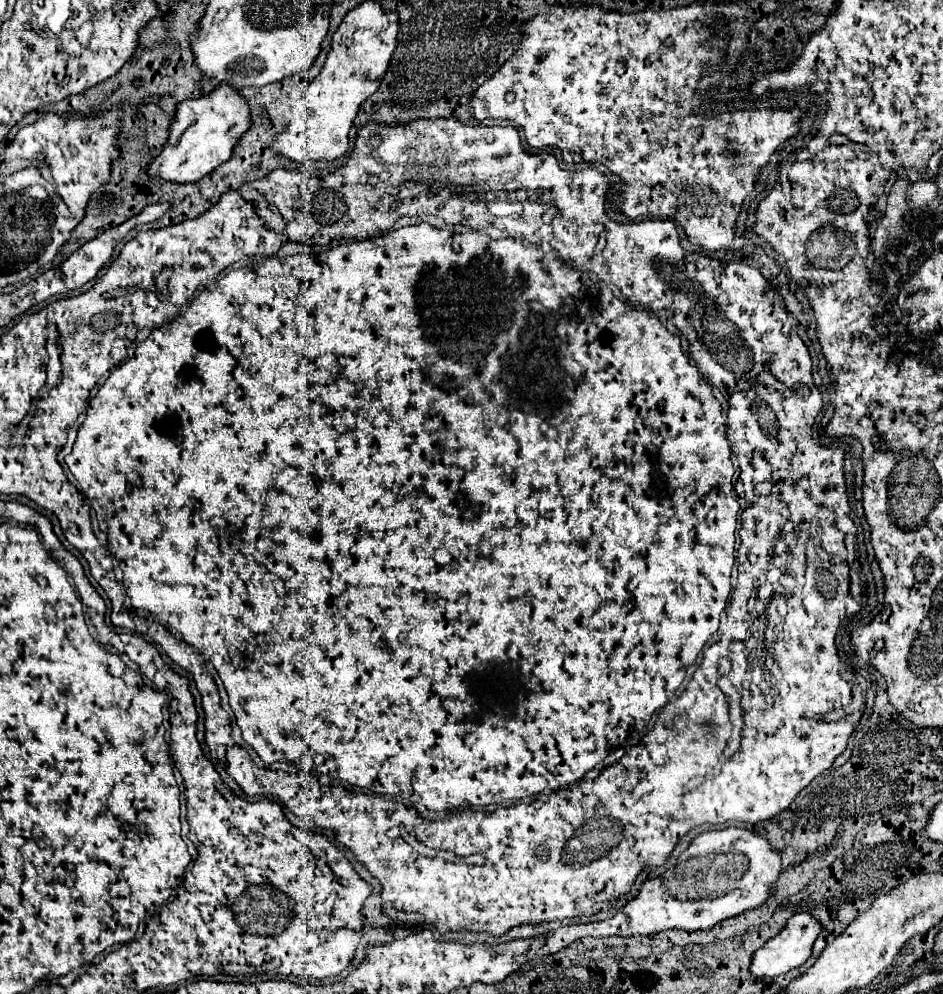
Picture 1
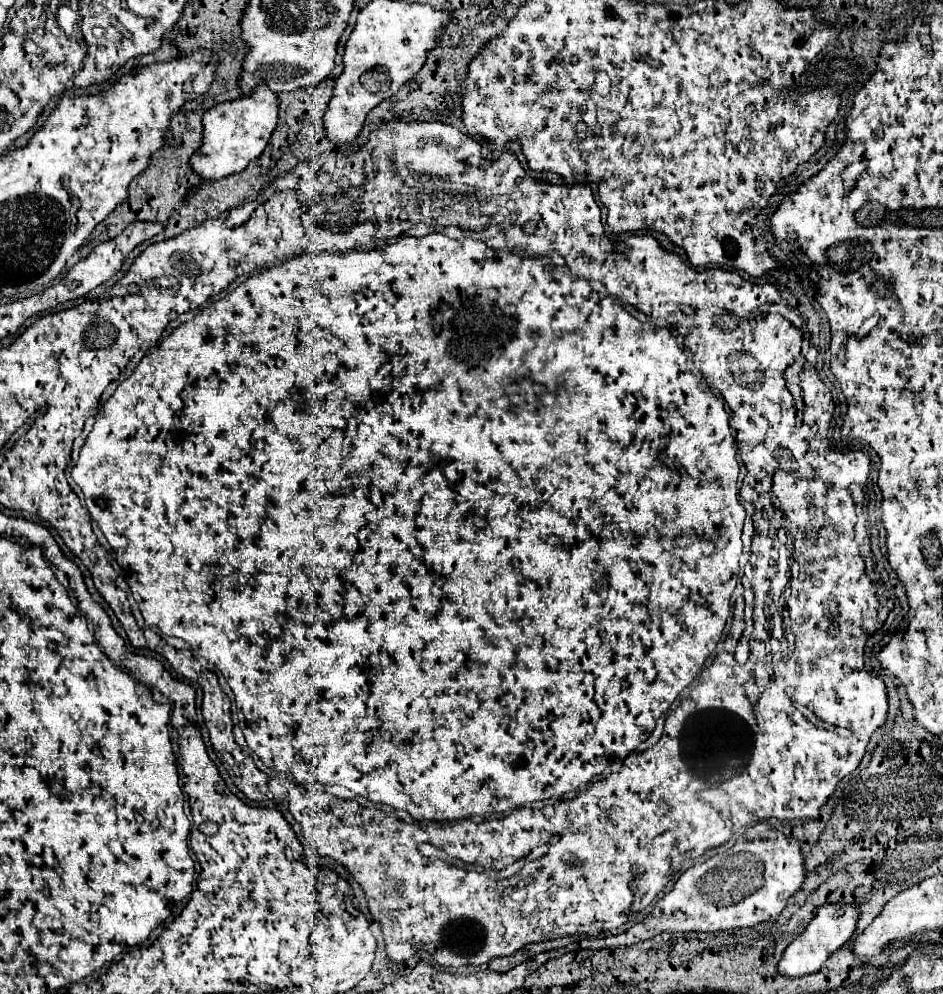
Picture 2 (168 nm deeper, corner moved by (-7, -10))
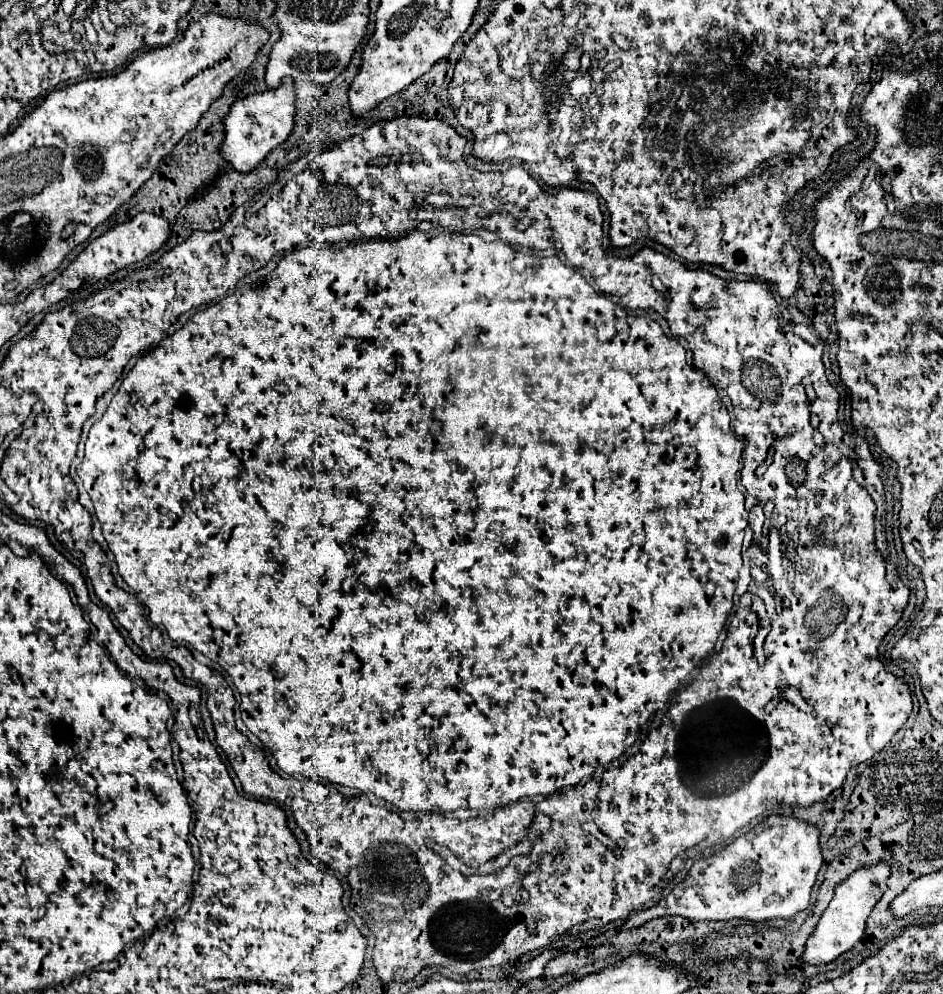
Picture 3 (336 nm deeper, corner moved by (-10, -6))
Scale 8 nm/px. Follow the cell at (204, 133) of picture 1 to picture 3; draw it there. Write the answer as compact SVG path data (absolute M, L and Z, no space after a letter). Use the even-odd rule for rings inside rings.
M284 81L278 89L268 89L234 103L226 115L226 139L222 145L224 159L228 159L228 163L232 163L232 167L240 173L254 171L276 145L288 139L294 129L294 111L296 87L292 81Z

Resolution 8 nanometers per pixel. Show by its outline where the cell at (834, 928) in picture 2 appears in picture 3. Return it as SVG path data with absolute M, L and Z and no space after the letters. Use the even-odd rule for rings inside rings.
M878 861L872 867L858 869L848 879L844 879L836 887L830 905L822 913L822 919L820 919L816 931L810 935L802 961L810 963L810 965L826 965L826 963L834 961L838 955L842 955L844 951L852 949L862 939L864 929L866 929L866 919L872 913L874 905L880 901L882 893L886 891L888 877L890 877L890 865L884 861Z

